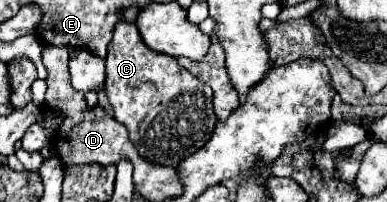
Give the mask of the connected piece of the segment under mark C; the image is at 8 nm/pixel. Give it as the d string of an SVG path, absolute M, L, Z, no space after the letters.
M120 21L114 27L114 37L108 45L108 57L106 57L104 91L112 105L114 119L128 129L132 145L138 149L140 157L146 159L148 163L178 165L178 161L198 151L212 135L216 115L212 111L212 97L206 97L206 85L194 81L194 75L190 75L184 67L180 67L174 57L152 53L152 49L144 49L144 43L140 41L140 33L136 33L134 23Z

